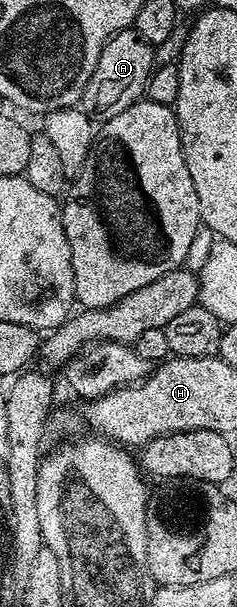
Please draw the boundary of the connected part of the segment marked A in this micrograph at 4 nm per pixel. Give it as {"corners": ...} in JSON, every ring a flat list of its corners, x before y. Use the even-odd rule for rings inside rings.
{"corners":[[120,31,115,33,103,45,103,53,99,53,99,61,95,65,95,73,87,81,87,85,81,94,80,110,89,114,94,121,104,121,111,117,119,117,123,109,127,109,132,103,138,102,146,94,149,76,155,70,153,61,154,48,143,37,139,37,136,31]]}

